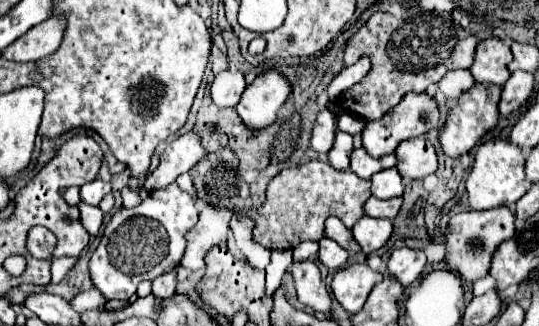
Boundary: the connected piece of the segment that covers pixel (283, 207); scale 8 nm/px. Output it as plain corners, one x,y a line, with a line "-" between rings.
309,161
299,167
279,171
267,185
267,199
259,209
243,211
243,217
253,219
253,241
269,251
295,249
303,241
319,241
323,237
323,223
335,215
351,229
363,217
363,203
371,197
371,183
359,179
355,173
335,171
329,163

